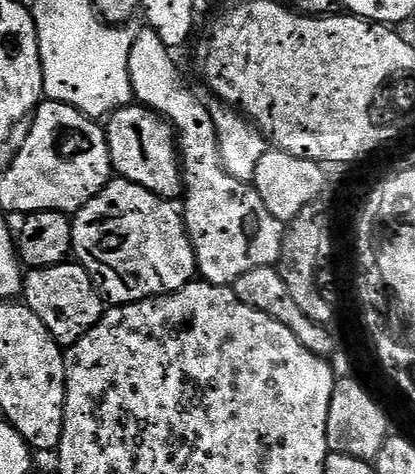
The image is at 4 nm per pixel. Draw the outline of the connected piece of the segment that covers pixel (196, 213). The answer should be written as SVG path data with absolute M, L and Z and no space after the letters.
M138 30L129 54L131 95L140 106L156 111L173 127L184 175L183 218L197 258L197 275L204 282L227 287L243 273L251 273L251 269L276 264L285 227L267 213L267 205L263 205L263 197L259 197L252 183L241 183L227 173L220 159L213 111L199 100L189 99L188 85L173 75L173 55L159 33Z

